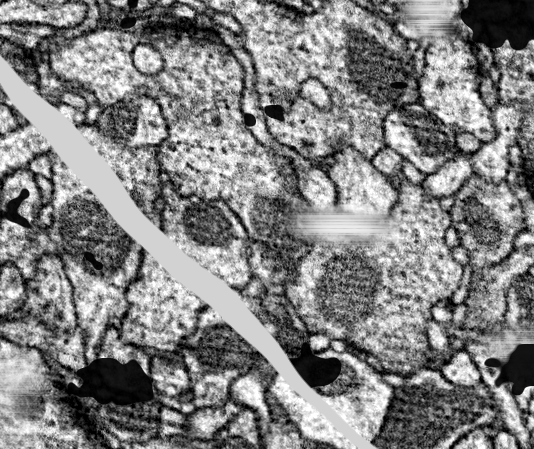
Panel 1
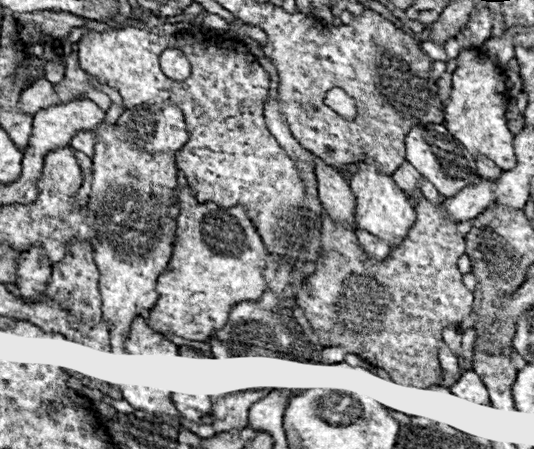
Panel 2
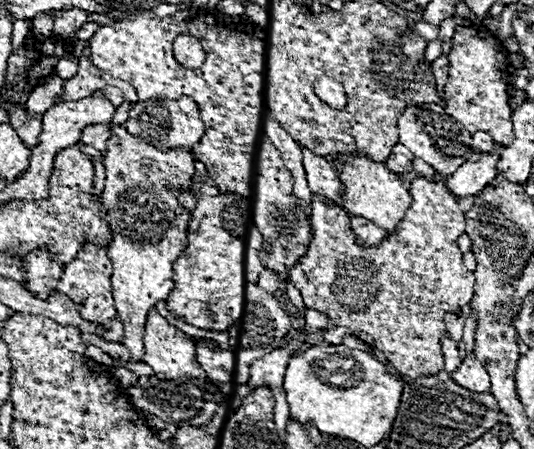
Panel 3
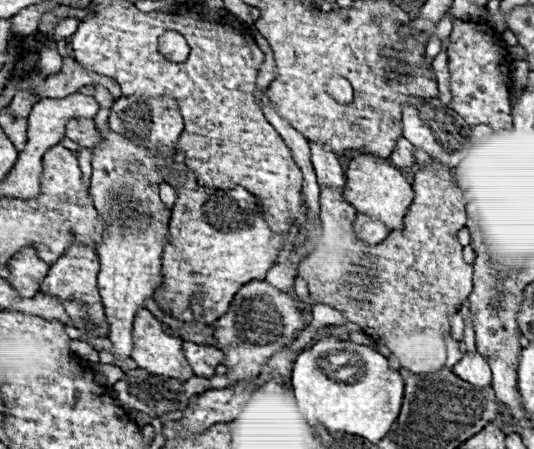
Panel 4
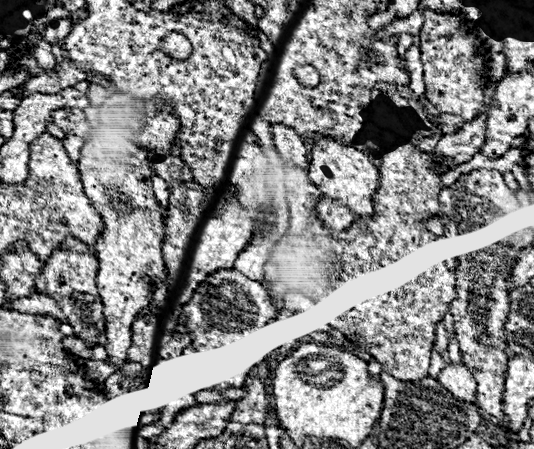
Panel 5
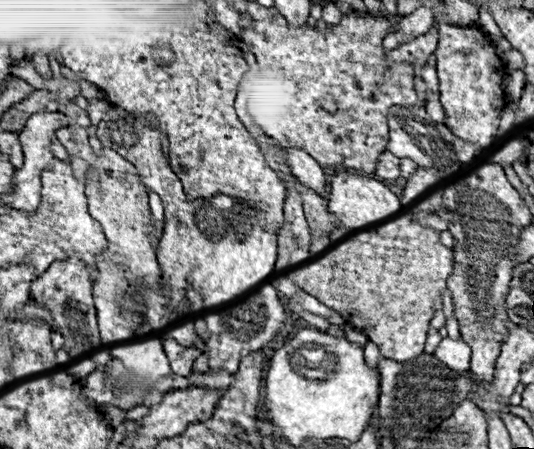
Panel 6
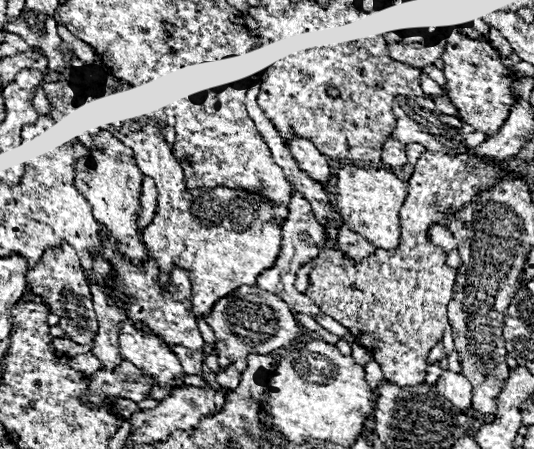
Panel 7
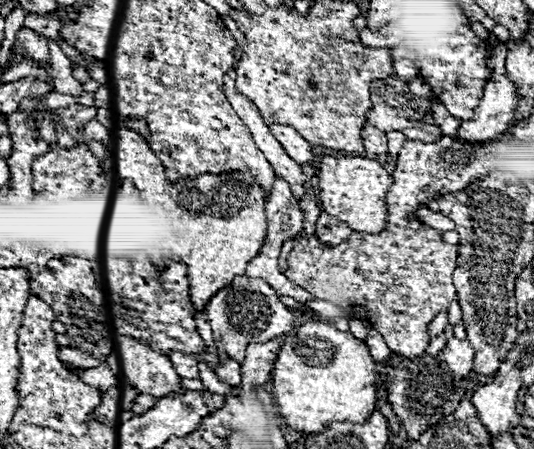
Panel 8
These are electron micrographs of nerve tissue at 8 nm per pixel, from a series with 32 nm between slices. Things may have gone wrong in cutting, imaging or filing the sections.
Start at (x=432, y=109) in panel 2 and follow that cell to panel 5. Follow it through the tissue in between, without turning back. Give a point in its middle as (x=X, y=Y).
(x=330, y=33)

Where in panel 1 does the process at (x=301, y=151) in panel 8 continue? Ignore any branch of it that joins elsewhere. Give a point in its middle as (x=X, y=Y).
(x=321, y=192)

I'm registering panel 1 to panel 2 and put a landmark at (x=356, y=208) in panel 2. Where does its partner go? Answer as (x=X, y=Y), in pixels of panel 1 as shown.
(x=336, y=197)

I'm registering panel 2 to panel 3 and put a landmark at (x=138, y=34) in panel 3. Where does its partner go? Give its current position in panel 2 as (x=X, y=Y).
(x=126, y=43)

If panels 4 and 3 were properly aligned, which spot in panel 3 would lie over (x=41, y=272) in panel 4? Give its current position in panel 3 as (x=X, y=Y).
(x=54, y=275)

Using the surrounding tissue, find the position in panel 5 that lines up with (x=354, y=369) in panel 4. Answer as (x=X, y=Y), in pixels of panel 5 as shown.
(x=334, y=373)

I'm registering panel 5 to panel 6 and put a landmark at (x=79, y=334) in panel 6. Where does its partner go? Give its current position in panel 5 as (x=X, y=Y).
(x=85, y=321)

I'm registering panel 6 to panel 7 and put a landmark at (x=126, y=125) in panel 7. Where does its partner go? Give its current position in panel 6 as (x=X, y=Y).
(x=126, y=139)

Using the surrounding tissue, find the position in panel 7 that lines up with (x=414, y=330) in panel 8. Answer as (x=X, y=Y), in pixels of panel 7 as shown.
(x=411, y=361)

